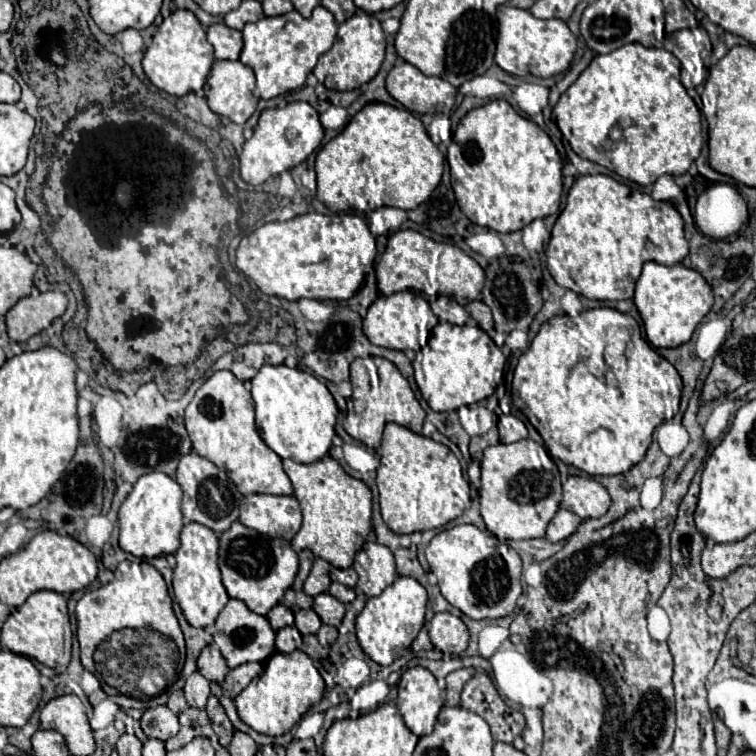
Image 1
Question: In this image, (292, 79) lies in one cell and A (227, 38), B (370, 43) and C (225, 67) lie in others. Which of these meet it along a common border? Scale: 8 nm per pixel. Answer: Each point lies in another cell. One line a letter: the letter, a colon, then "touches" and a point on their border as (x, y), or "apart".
A: touches (242, 44)
B: touches (328, 49)
C: touches (254, 76)

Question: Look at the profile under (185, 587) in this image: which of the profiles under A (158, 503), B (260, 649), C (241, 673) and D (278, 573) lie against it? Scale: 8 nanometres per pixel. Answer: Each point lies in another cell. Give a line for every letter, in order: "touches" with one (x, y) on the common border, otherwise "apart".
A: touches (179, 538)
B: touches (220, 611)
C: apart
D: touches (220, 569)

